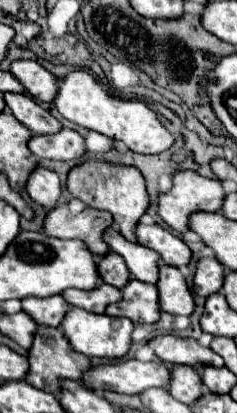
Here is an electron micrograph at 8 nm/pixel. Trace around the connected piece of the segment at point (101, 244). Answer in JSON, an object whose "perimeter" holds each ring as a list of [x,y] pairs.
{"perimeter":[[[60,204],[58,208],[54,208],[54,212],[48,212],[44,218],[44,232],[48,236],[82,240],[90,248],[90,252],[94,252],[98,258],[110,252],[110,246],[102,238],[102,234],[110,226],[112,226],[110,212],[86,208],[80,214],[72,214],[66,204]]]}

